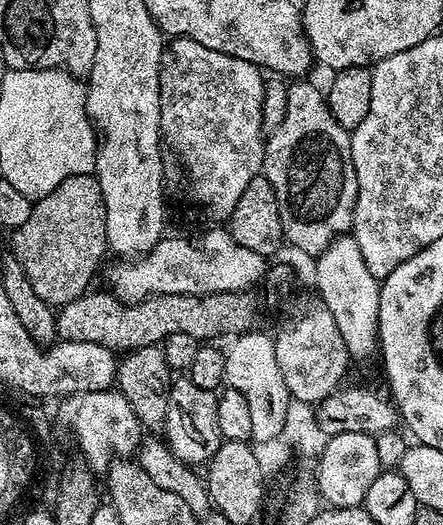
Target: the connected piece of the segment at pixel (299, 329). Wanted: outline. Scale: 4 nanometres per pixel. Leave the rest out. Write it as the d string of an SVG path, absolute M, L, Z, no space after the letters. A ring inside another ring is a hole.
M320 302L309 304L305 313L290 328L285 328L275 336L275 359L279 361L279 370L283 370L283 378L287 382L287 390L294 401L316 406L323 398L330 396L342 387L345 371L351 365L351 357L343 342L343 334L339 334L339 326L335 326L335 318L331 318L331 310Z

